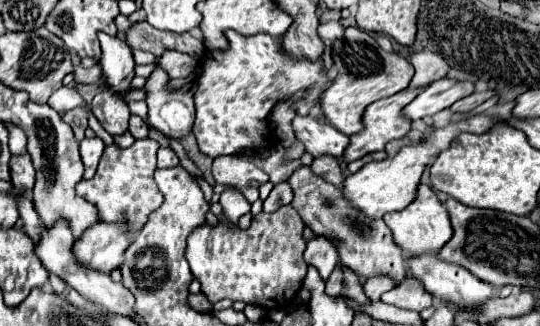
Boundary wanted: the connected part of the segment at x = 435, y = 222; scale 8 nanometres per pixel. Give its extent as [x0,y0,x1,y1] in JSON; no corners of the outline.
[383,184,453,256]

